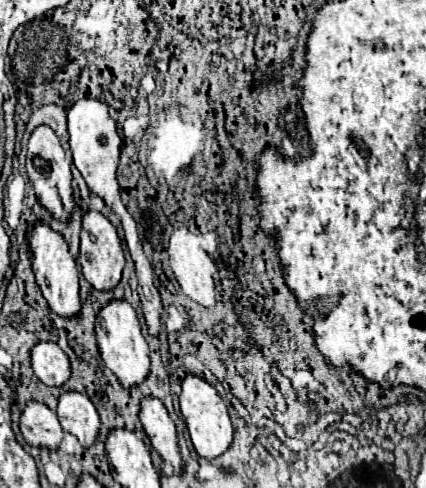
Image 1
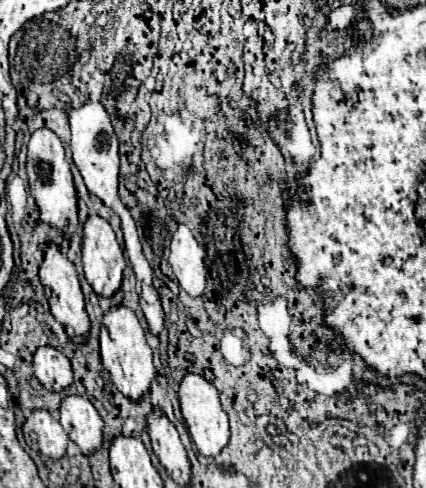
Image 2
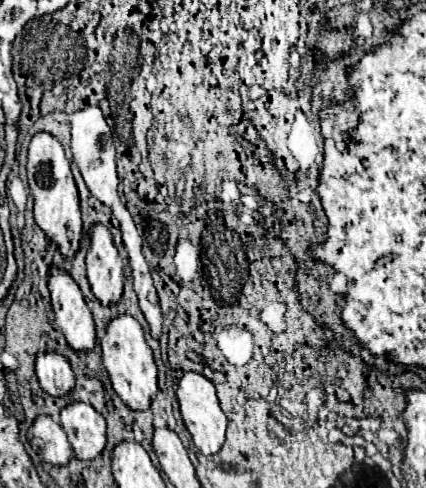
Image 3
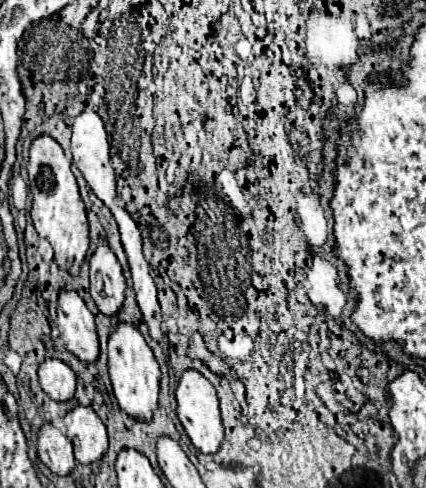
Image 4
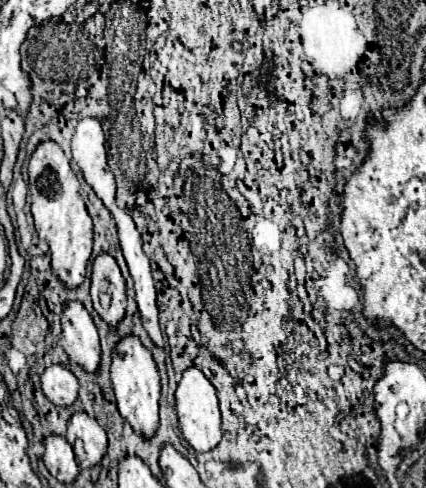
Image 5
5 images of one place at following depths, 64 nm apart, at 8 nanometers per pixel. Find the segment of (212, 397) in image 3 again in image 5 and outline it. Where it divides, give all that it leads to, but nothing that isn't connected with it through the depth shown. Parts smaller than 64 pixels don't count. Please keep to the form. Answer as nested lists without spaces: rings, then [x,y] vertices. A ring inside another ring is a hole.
[[[198,368],[184,370],[178,388],[176,388],[176,412],[178,422],[184,438],[196,452],[210,452],[216,448],[222,440],[222,428],[220,428],[220,410],[218,410],[218,396],[216,388],[208,382],[208,378]]]

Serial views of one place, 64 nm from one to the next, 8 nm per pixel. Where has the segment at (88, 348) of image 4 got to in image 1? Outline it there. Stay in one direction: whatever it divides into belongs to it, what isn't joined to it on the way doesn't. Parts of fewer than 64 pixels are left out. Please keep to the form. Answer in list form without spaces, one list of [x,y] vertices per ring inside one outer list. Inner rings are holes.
[[[36,222],[28,228],[28,248],[32,258],[32,270],[36,282],[50,306],[52,312],[60,316],[76,316],[80,312],[80,298],[78,298],[78,268],[74,256],[68,252],[68,244],[60,232],[52,230],[46,222]]]

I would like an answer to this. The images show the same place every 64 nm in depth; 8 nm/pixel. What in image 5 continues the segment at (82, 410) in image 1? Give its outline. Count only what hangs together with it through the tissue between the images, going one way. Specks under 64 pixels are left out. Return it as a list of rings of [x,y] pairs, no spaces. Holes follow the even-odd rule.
[[[76,412],[68,420],[66,438],[74,448],[76,462],[80,468],[96,466],[108,448],[106,430],[96,422],[96,418],[88,416],[86,412]]]

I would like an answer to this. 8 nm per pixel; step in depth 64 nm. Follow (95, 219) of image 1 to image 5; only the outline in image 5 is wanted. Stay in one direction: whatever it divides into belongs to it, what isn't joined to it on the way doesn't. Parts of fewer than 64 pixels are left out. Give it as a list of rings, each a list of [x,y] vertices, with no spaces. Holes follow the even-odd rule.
[[[102,252],[92,264],[92,304],[104,322],[112,328],[122,320],[126,312],[126,282],[114,256]]]

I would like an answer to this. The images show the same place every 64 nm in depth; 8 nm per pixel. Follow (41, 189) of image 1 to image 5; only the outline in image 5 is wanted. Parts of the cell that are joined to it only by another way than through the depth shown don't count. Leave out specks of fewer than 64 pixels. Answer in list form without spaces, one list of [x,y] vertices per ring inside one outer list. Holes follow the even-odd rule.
[[[44,140],[36,146],[28,162],[28,176],[36,232],[40,240],[50,246],[54,272],[60,280],[64,280],[64,284],[68,284],[68,288],[74,288],[82,284],[86,264],[92,254],[92,218],[86,212],[78,178],[72,172],[70,160],[64,156],[62,148],[52,140]]]

